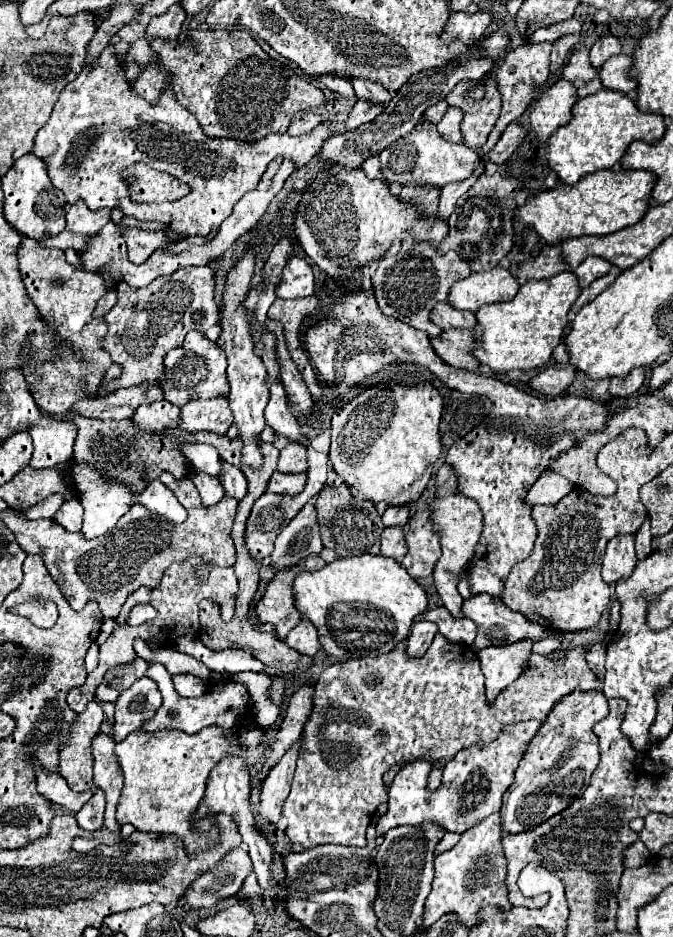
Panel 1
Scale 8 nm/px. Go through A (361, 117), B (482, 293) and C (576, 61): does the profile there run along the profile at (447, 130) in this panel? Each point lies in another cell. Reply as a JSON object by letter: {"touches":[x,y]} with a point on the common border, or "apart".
{"A":"apart","B":"apart","C":"apart"}

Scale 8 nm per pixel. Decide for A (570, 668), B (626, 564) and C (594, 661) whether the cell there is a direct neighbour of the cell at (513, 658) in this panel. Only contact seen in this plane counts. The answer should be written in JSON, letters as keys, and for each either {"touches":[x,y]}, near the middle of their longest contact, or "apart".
{"A":{"touches":[484,683]},"B":"apart","C":"apart"}

